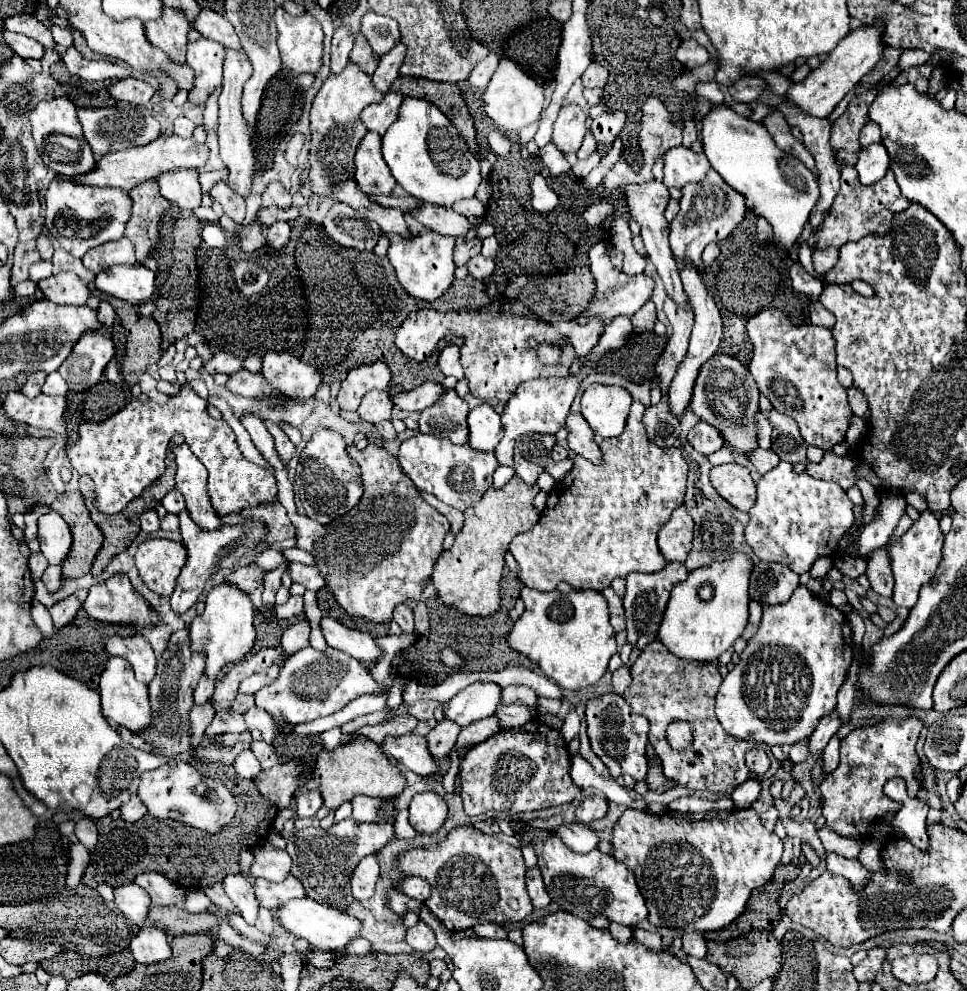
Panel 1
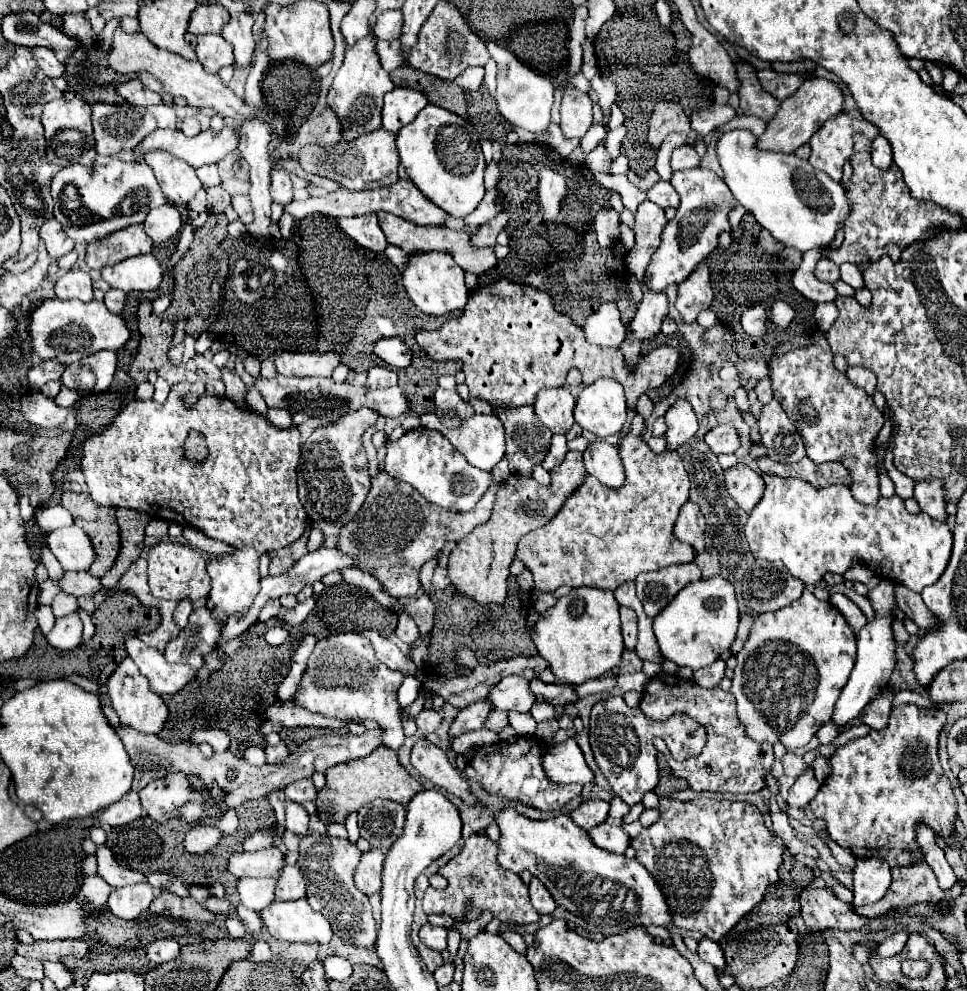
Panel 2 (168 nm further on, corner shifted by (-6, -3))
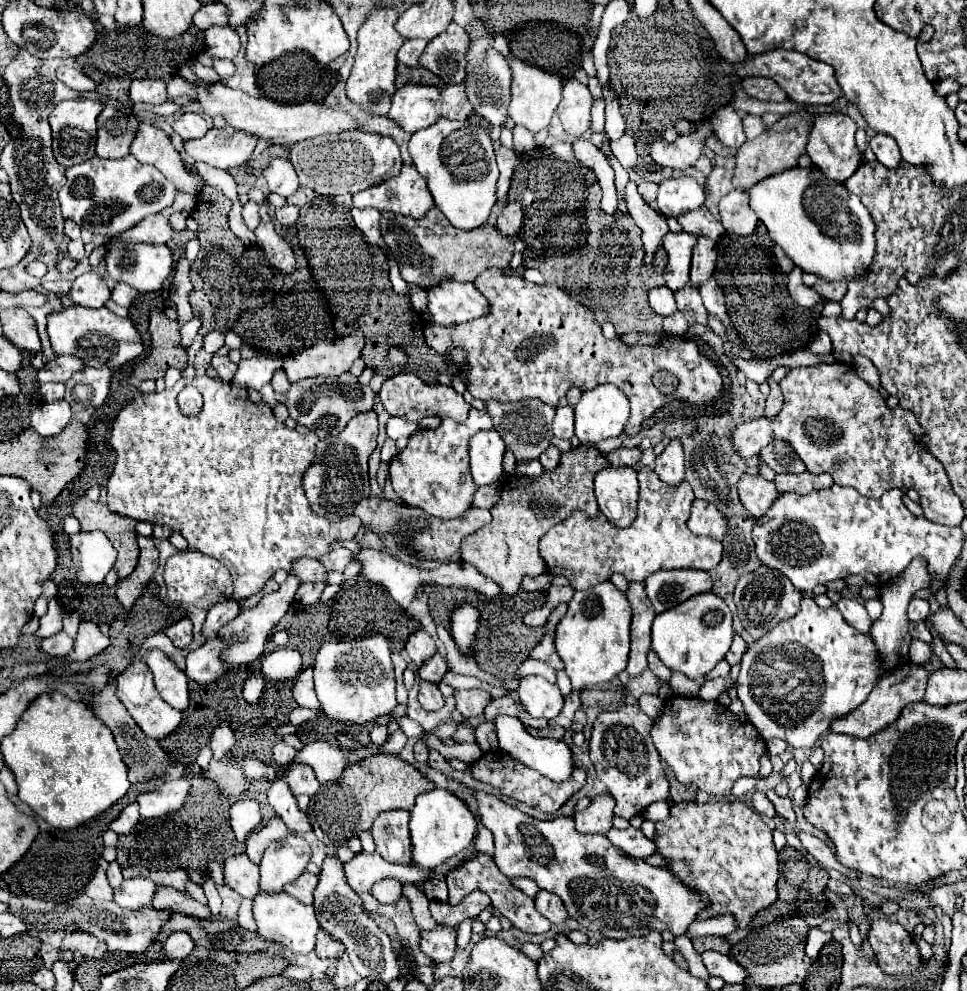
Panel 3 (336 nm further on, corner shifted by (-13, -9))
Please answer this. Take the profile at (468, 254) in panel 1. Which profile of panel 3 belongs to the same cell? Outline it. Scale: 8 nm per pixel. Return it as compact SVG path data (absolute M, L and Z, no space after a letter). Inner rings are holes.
M516 200L516 202L508 202L508 206L502 208L500 216L498 216L498 232L502 236L516 236L520 226L522 226L522 220L524 220L524 214L522 214L522 202Z

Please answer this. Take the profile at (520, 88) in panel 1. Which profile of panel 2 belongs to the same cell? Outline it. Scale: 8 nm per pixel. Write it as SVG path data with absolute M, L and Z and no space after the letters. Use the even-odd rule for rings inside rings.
M487 42L485 46L499 68L497 70L497 108L501 116L517 128L525 128L529 132L543 132L549 126L549 112L553 106L553 92L555 92L553 82L545 76L539 76L535 70L527 68L525 64L521 64L503 46L495 42Z

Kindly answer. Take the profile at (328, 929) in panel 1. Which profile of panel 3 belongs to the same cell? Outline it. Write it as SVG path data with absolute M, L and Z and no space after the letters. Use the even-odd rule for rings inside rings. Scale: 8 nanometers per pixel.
M258 892L258 896L254 898L254 920L258 926L260 938L278 942L284 948L290 948L292 952L298 952L298 954L308 954L314 950L316 934L320 930L314 906L300 904L298 900L292 900L286 892L280 892L280 894Z

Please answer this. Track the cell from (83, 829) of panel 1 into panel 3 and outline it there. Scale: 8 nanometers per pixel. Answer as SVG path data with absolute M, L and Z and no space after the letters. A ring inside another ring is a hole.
M110 862L106 874L108 874L108 882L110 882L110 886L112 886L114 890L120 888L120 884L124 882L124 876L122 876L122 870L120 870L120 866L118 866L116 862Z

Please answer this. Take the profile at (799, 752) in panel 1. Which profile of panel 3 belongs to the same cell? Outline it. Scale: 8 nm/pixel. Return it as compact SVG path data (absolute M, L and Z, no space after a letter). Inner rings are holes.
M912 662L900 666L894 672L884 674L878 680L878 684L874 686L874 690L870 692L868 700L864 704L860 704L860 708L856 708L848 716L844 716L844 720L836 720L836 724L832 724L832 728L830 728L830 732L848 734L848 736L854 736L854 738L870 738L870 736L882 732L884 728L888 728L890 724L896 722L896 718L900 716L900 712L906 704L924 700L926 680L928 680L928 670L924 666L918 666L918 664L912 664Z

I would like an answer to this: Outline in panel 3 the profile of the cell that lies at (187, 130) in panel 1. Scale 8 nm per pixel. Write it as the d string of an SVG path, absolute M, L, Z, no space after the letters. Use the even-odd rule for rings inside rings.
M184 112L176 122L174 122L174 132L182 138L182 140L192 140L192 138L200 138L208 132L208 122L204 120L202 114L196 112Z

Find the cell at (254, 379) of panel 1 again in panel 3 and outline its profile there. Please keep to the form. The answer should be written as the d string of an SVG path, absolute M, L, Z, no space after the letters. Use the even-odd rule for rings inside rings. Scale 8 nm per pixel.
M344 372L334 378L306 378L298 380L290 386L286 394L276 394L278 404L284 404L298 424L310 428L318 436L334 436L344 430L348 420L352 420L360 412L374 410L376 392L370 386L362 386L356 376Z

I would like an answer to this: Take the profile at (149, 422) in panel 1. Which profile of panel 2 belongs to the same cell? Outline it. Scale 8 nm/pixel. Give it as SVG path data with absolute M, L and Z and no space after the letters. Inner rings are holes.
M199 380L195 384L173 384L165 404L157 404L155 400L131 400L105 430L89 434L85 440L85 454L81 458L81 472L85 474L91 498L97 504L133 508L181 526L191 524L207 538L221 540L233 548L233 552L223 556L209 554L207 564L207 572L213 582L213 590L209 594L215 604L213 614L223 624L227 616L241 614L253 604L253 598L259 592L259 556L297 542L309 524L305 508L297 498L297 464L299 430L295 426L281 430L257 412L249 410L249 406L237 406L225 396L203 394L203 384ZM183 384L185 390L201 392L199 402L191 410L183 408L181 402ZM191 430L201 432L207 440L209 454L203 462L185 458L185 438Z

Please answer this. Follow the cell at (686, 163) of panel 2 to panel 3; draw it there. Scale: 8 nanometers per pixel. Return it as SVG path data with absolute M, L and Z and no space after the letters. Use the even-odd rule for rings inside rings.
M704 124L704 126L698 126L692 134L678 136L678 140L672 144L668 144L664 138L656 140L650 146L650 156L654 158L656 164L660 164L664 168L686 170L686 168L694 166L696 160L700 158L704 138L708 138L708 136L712 136L712 126Z

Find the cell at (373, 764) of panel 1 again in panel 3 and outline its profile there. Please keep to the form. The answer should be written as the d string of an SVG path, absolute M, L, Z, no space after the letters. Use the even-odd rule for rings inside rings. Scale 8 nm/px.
M380 754L344 768L336 782L324 784L308 806L308 816L314 834L326 844L342 844L348 838L368 830L372 820L382 810L412 810L418 794L434 790L434 784L426 780L412 764L404 762L396 754Z

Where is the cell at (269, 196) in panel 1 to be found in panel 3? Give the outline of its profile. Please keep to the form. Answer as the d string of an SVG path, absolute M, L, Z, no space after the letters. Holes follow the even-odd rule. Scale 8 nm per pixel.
M272 160L270 166L262 172L262 176L268 180L270 192L280 194L284 198L290 198L298 188L298 176L290 164L290 160Z

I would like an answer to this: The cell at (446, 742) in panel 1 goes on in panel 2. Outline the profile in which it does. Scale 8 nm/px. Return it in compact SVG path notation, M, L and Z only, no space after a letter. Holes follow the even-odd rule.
M481 698L477 702L469 704L467 708L463 708L457 714L457 718L455 718L455 722L453 722L451 730L449 730L449 738L457 736L461 732L469 732L469 730L483 728L483 722L485 722L485 718L489 716L491 710L493 710L493 704L487 698Z

